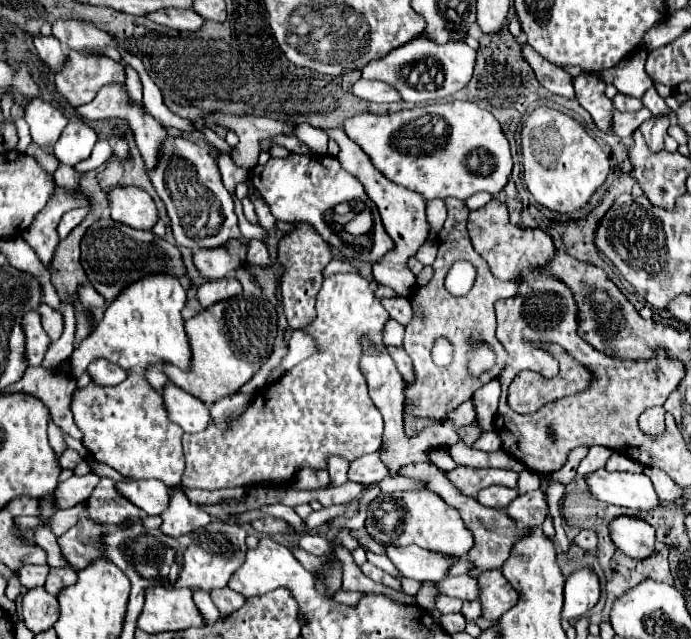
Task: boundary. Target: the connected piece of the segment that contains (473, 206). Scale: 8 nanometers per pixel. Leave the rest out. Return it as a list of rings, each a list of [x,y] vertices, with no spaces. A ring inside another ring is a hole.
[[[479,192],[473,195],[466,201],[467,207],[469,207],[470,211],[474,211],[479,207],[483,207],[486,203],[488,203],[492,199],[492,195],[487,192]]]

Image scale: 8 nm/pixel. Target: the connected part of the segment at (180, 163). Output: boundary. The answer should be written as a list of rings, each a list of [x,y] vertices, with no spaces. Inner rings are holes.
[[[167,135],[159,153],[159,163],[155,169],[149,169],[147,175],[167,207],[173,235],[181,247],[189,247],[191,251],[215,249],[223,247],[229,239],[239,239],[247,245],[249,239],[241,235],[237,225],[233,197],[225,189],[217,169],[217,159],[209,151],[187,137]]]

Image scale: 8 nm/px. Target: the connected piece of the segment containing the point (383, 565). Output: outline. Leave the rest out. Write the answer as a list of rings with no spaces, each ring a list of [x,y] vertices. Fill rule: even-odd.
[[[365,550],[365,553],[367,560],[376,567],[388,572],[393,577],[402,576],[386,555],[375,555],[369,550]]]

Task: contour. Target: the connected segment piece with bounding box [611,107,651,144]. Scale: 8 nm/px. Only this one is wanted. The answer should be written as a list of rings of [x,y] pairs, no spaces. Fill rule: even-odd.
[[[643,107],[641,111],[637,111],[637,113],[619,113],[619,111],[615,111],[613,113],[613,125],[611,125],[611,129],[613,129],[613,133],[620,137],[627,144],[632,142],[632,134],[645,119],[649,119],[651,117],[651,113]]]

